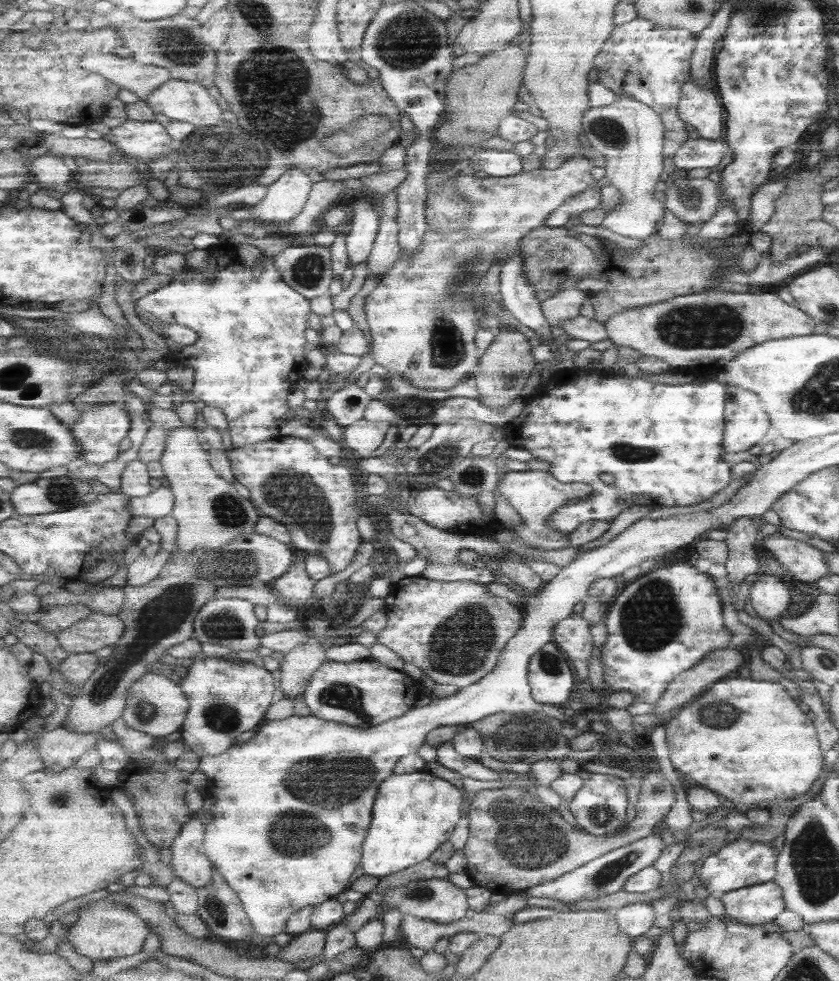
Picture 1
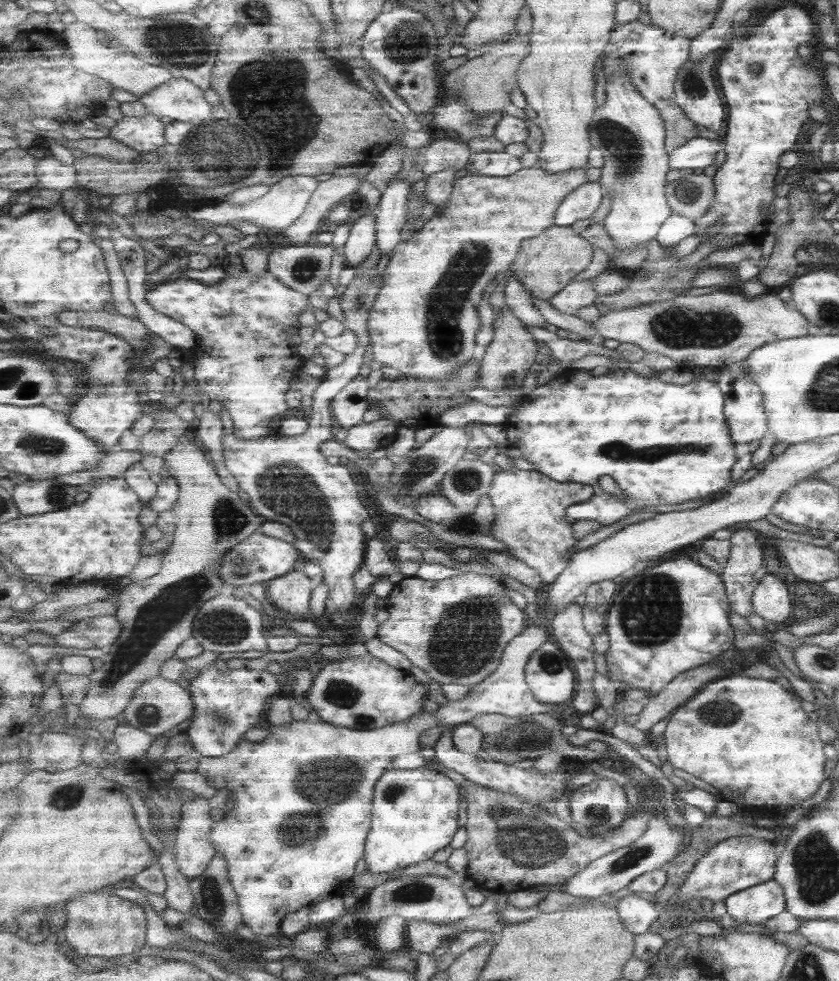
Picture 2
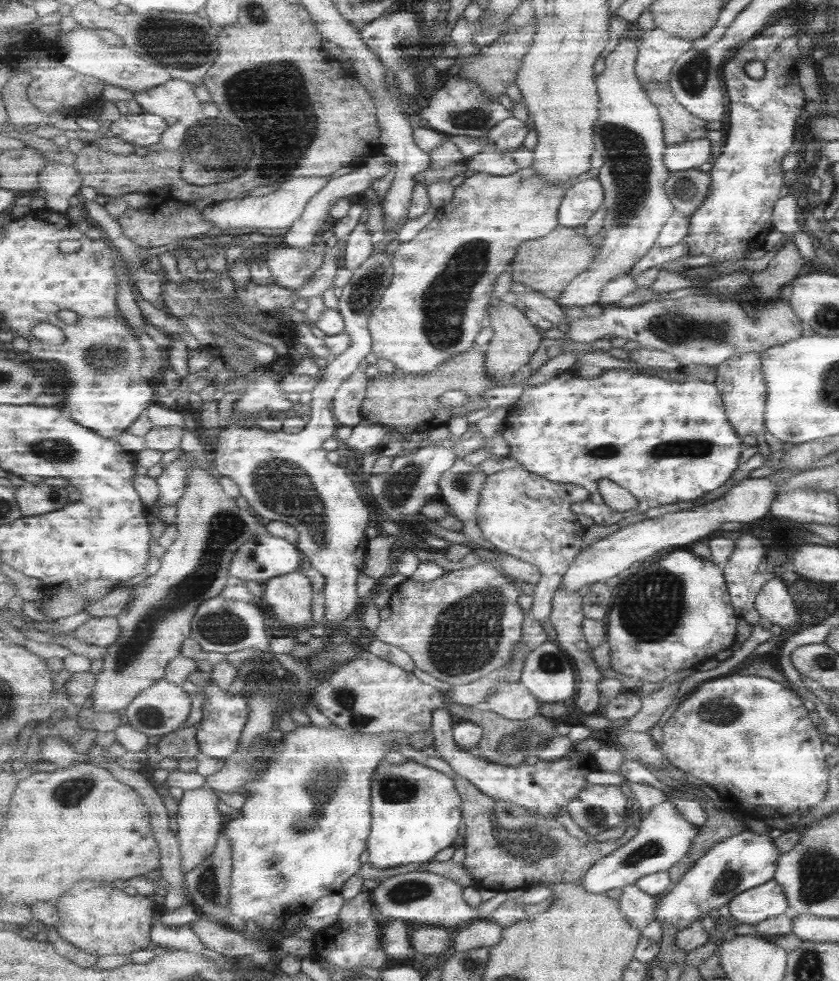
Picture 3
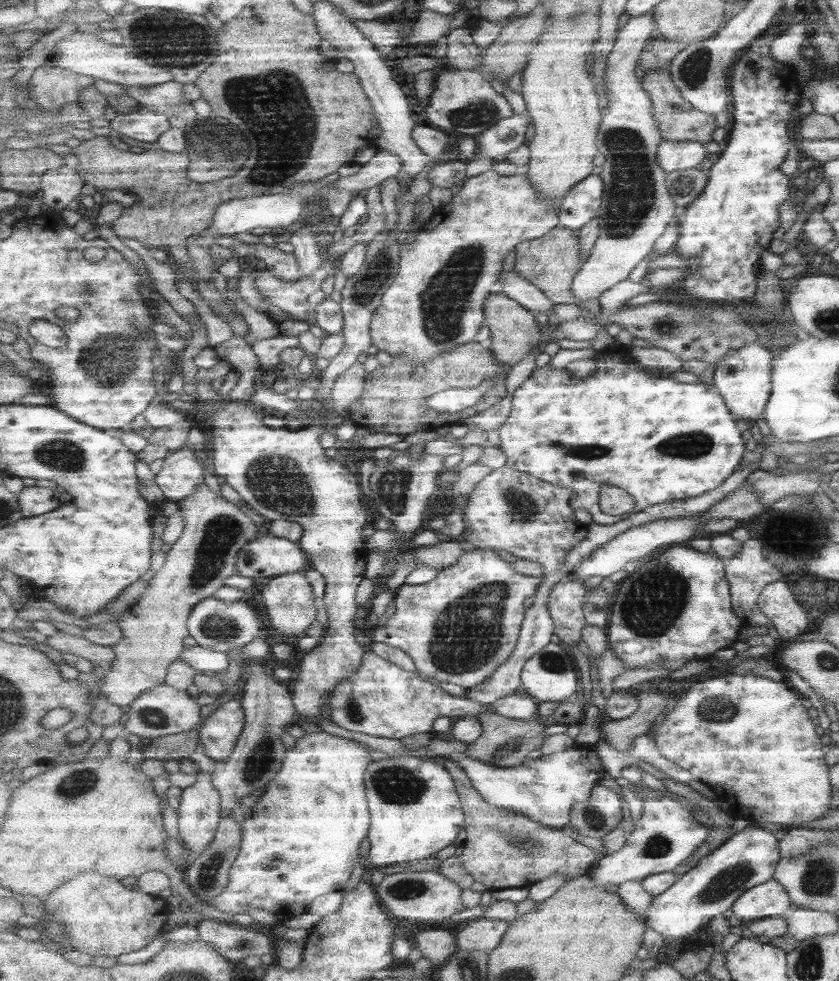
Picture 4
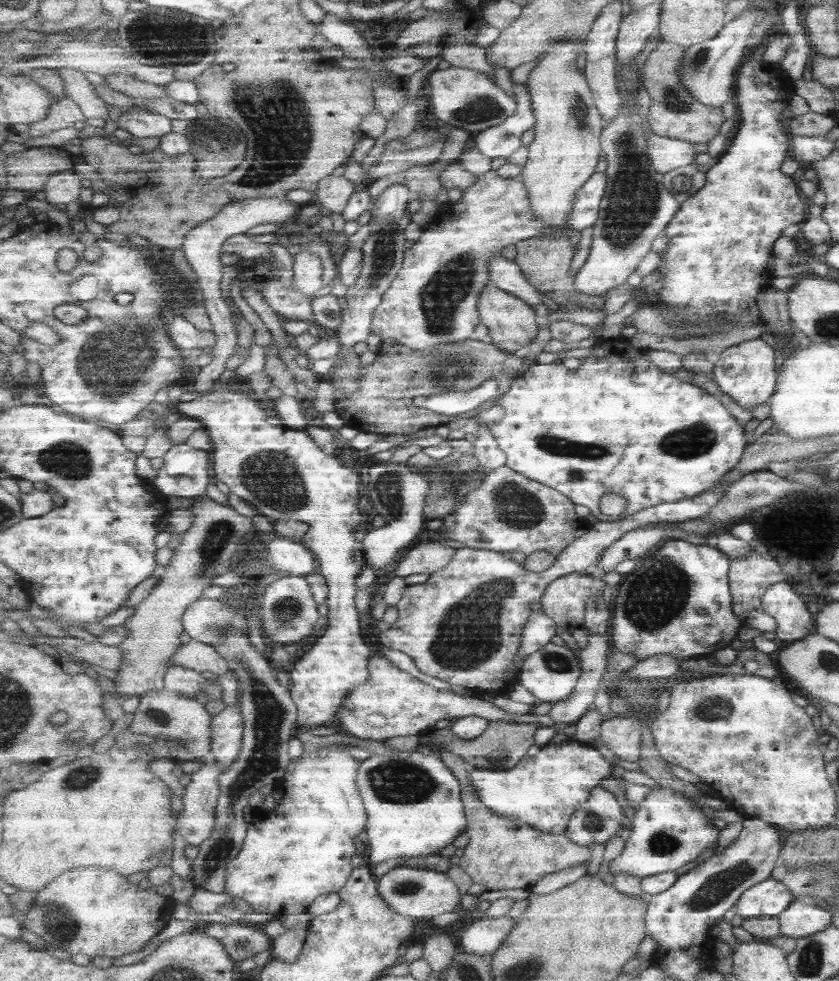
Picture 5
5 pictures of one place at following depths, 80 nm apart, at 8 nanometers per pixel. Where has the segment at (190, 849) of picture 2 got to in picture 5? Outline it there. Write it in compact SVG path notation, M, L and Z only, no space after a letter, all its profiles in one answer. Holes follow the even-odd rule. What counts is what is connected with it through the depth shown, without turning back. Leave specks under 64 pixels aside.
M212 758L207 760L207 763L191 774L191 782L185 787L182 802L183 809L178 817L178 832L193 846L201 846L210 838L210 834L214 830L216 823L215 809L218 806L218 800L222 794L222 788L219 782L222 770L221 764L217 763Z

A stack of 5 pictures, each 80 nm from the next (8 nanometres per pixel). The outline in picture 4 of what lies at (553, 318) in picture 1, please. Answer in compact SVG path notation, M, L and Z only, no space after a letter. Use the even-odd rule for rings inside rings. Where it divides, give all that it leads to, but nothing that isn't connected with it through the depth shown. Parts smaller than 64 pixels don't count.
M653 10L632 16L618 32L615 47L607 57L602 91L610 103L602 109L602 126L598 136L598 147L605 156L599 175L606 185L606 195L598 212L601 221L599 238L571 286L578 301L598 299L603 292L627 280L654 251L657 239L665 234L679 209L666 183L668 173L658 163L658 146L663 138L654 117L650 93L637 78L643 48L655 29Z

